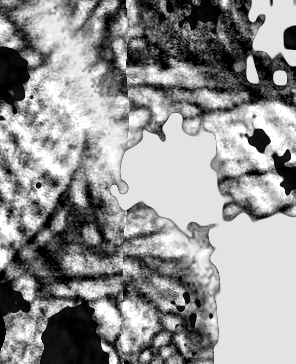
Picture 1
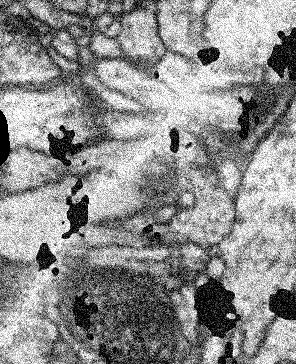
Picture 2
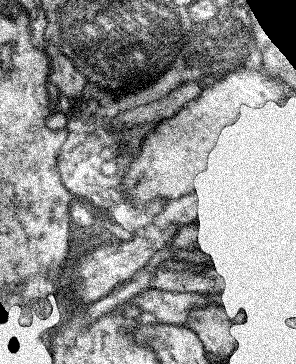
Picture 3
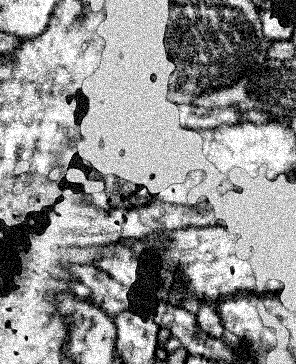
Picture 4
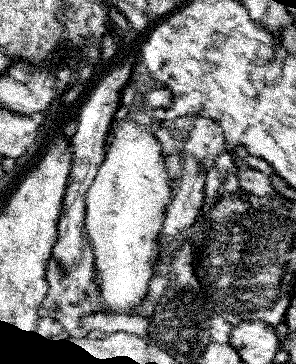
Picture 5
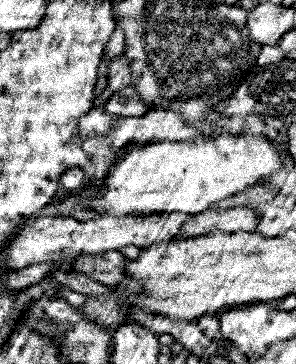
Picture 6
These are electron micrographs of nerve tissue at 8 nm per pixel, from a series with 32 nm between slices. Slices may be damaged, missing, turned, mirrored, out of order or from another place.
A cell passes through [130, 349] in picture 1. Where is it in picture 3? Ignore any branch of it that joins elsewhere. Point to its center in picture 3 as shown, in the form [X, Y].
[214, 327]

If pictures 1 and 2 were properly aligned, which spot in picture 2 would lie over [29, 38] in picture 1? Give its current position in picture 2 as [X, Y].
[295, 327]

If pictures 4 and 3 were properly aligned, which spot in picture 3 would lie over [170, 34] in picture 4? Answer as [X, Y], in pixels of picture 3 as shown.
[96, 52]

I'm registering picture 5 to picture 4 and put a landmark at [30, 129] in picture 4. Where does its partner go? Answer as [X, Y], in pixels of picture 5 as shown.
[229, 78]

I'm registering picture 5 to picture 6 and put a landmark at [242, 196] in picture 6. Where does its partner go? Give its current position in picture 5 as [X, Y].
[88, 250]

